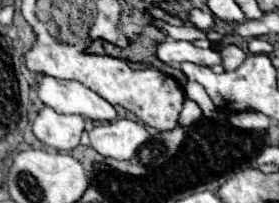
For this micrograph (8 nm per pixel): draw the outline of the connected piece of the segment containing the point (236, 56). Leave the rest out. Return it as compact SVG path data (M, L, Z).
M236 45L222 47L220 49L220 55L224 59L222 65L224 65L226 71L236 71L240 67L240 63L244 63L244 59L246 59L246 53L240 47L236 47Z

